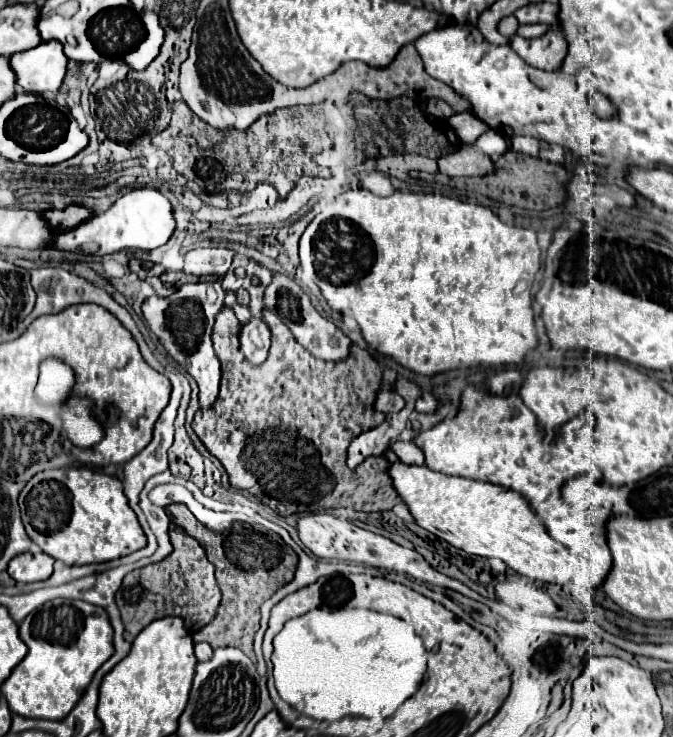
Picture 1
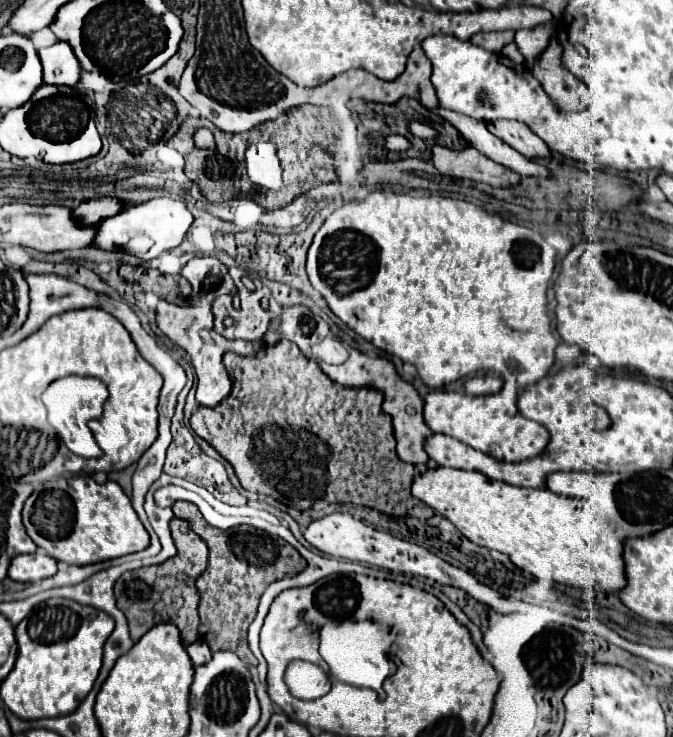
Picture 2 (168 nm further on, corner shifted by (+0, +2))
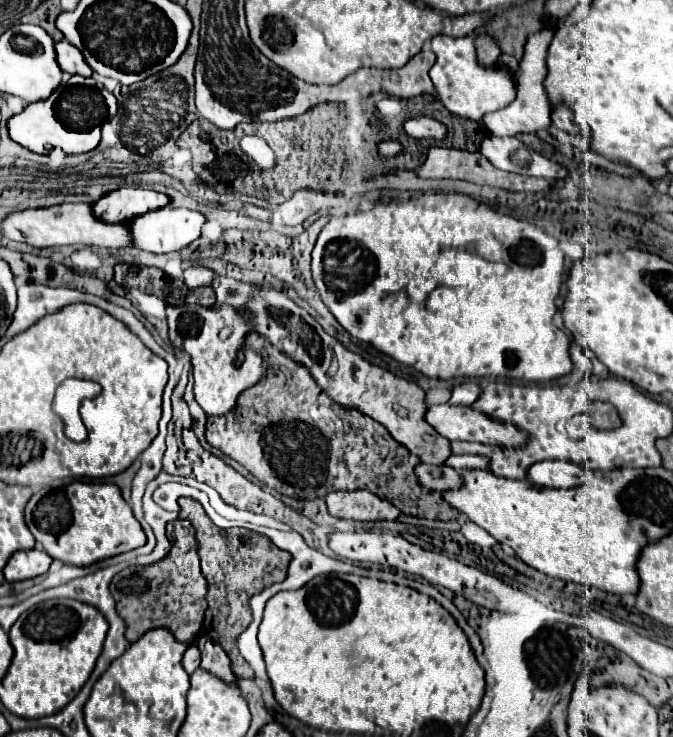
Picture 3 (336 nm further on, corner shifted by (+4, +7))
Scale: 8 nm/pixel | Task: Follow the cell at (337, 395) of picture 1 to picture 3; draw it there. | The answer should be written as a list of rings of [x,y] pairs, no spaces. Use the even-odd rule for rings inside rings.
[[[271,349],[265,359],[271,361],[273,373],[259,381],[257,387],[239,397],[237,409],[223,415],[223,417],[207,417],[207,441],[215,449],[223,451],[227,457],[239,461],[247,471],[251,471],[259,481],[265,485],[277,489],[283,495],[295,497],[295,499],[315,499],[325,497],[331,491],[357,491],[367,489],[375,493],[381,499],[391,501],[401,513],[413,515],[413,517],[429,517],[435,521],[453,521],[461,513],[455,507],[449,507],[445,499],[437,493],[421,489],[417,477],[415,477],[415,465],[419,463],[419,457],[409,453],[401,443],[397,443],[391,433],[371,417],[345,409],[343,405],[329,399],[313,381],[311,373],[297,365],[287,355],[281,355],[279,351]]]

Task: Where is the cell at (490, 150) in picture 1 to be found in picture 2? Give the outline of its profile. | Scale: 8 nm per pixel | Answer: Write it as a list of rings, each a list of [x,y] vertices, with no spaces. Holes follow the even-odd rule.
[[[441,106],[433,108],[431,112],[441,116],[443,120],[447,120],[449,124],[453,124],[473,148],[477,148],[481,154],[485,154],[493,162],[503,164],[505,168],[509,168],[509,170],[513,170],[513,172],[517,172],[521,176],[543,176],[545,166],[541,166],[537,162],[531,162],[529,158],[525,158],[523,154],[513,150],[509,144],[505,144],[503,140],[493,136],[483,122],[473,120],[473,118],[469,118],[465,114],[459,114],[455,118],[453,110],[447,110],[447,108],[441,108]]]

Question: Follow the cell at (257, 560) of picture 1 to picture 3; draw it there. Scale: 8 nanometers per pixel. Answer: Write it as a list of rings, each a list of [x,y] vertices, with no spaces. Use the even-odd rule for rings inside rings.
[[[179,499],[181,505],[181,519],[189,519],[197,531],[197,543],[199,543],[199,559],[205,579],[209,581],[209,593],[207,593],[207,613],[205,613],[205,633],[211,635],[229,655],[233,663],[233,671],[239,677],[253,677],[251,667],[245,663],[243,657],[239,657],[239,649],[235,647],[237,635],[251,623],[251,609],[249,599],[257,595],[257,591],[279,583],[287,575],[287,565],[291,561],[291,555],[279,547],[275,547],[267,537],[257,535],[247,529],[239,529],[239,537],[231,537],[227,531],[213,525],[213,521],[207,517],[201,503],[195,499]]]

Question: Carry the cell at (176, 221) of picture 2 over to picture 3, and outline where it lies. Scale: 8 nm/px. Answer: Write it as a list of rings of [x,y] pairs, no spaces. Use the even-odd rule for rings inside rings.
[[[163,207],[163,209],[157,209],[157,211],[149,211],[147,215],[135,217],[127,225],[129,225],[131,233],[133,233],[135,247],[139,247],[143,251],[151,251],[151,253],[171,253],[171,251],[185,249],[189,243],[199,239],[203,223],[205,223],[205,217],[199,211]]]

